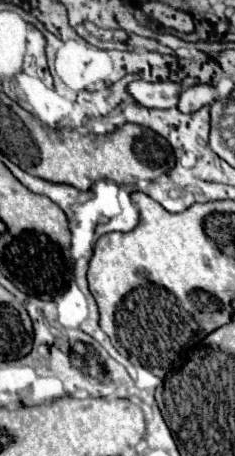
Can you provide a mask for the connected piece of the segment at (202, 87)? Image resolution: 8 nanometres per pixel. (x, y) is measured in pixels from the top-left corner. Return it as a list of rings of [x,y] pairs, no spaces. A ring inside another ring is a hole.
[[[199,84],[199,86],[191,86],[181,92],[177,108],[189,114],[189,112],[197,112],[203,106],[209,106],[213,100],[215,100],[215,90],[207,84]]]

